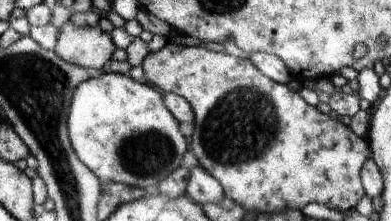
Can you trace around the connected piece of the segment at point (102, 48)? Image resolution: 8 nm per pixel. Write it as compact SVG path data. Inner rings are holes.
M67 22L59 30L54 52L67 63L98 69L99 71L112 59L116 47L111 35L95 27L77 27Z

